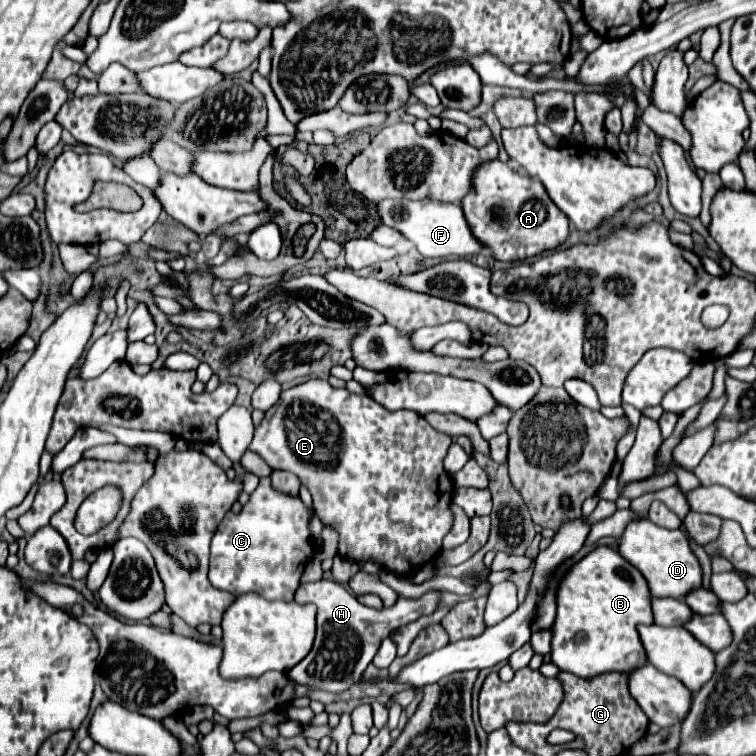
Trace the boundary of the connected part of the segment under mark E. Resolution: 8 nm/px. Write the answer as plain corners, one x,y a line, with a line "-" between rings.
307,380
299,386
293,386
289,390
285,390
281,394
281,400
265,412
263,422
255,428
255,436
249,444
249,450
259,454
273,470
287,470
293,472
301,484
311,492
313,496
313,508
317,518
323,522
323,526
333,528
339,534
339,546
337,552
339,556
343,556
345,560
353,560
353,562
363,562
363,560
373,560
375,564
379,564
381,568
385,568
387,572
393,572
401,578
413,578
413,574
417,570
421,570
427,562
431,562
439,552
441,552
441,544
445,534
451,530
453,526
453,510
451,510
451,502
453,502
453,480
449,476
449,472
443,468
443,458
451,446
451,436
441,434
437,430
433,430
427,420
411,410
399,410
399,412
387,412
383,406
379,406
375,400
371,400
369,396
361,396
361,394
353,394
345,388
333,388
327,380

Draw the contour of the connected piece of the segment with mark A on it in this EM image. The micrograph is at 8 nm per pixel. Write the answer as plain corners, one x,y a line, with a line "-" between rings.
491,160
475,170
471,190
461,200
463,214
475,238
493,252
495,260
515,262
545,250
557,248
569,236
567,216
551,202
543,184
517,170
511,170
501,160

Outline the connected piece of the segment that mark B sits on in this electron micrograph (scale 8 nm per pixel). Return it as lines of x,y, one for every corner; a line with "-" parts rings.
597,546
585,558
575,562
557,586
557,616
551,626
551,660
563,670
581,678
593,678
603,672
631,672
643,666
645,650
641,646
637,624
651,624
651,594
645,578
619,552

